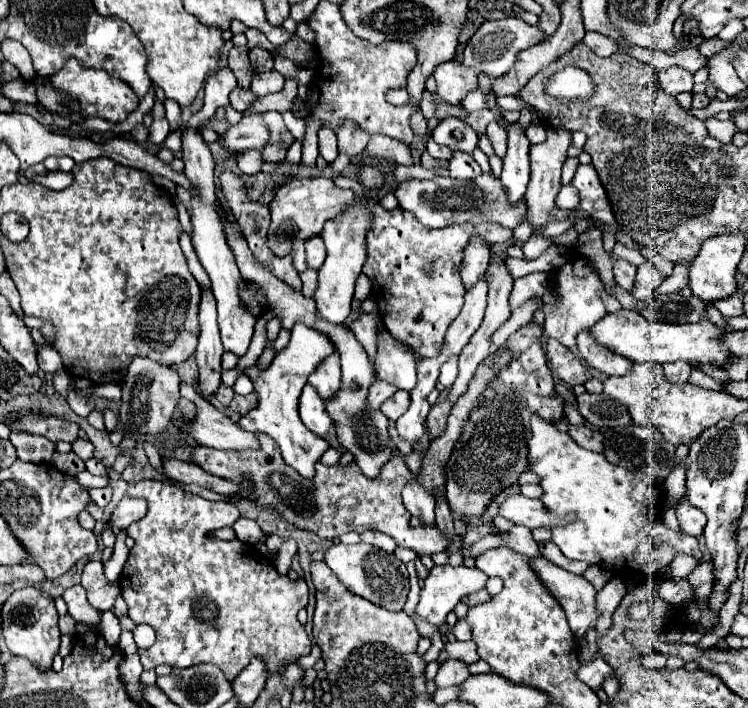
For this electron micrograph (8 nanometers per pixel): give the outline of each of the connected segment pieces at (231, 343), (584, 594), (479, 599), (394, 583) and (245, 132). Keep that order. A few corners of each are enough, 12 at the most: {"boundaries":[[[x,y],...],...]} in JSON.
{"boundaries":[[[182,130],[192,244],[212,280],[224,350],[244,356],[256,318],[216,206],[214,158]],[[540,556],[530,568],[564,608],[578,638],[600,610],[588,580]],[[486,588],[468,594],[464,602],[468,606],[478,606],[488,602],[492,596]],[[334,544],[324,562],[356,596],[404,610],[408,572],[370,544]],[[260,114],[244,116],[224,136],[226,150],[260,148],[268,128]]]}

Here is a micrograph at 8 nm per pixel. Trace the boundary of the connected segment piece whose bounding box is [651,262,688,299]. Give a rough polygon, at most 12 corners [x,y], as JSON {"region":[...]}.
{"region":[[678,262],[654,296],[688,286],[688,264]]}

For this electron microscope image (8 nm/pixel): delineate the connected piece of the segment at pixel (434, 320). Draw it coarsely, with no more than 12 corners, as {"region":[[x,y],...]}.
{"region":[[368,202],[372,298],[396,340],[438,356],[464,304],[472,234],[497,223],[424,228]]}

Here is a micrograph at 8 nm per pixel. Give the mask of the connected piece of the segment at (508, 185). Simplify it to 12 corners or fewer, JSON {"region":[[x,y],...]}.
{"region":[[518,124],[508,128],[502,186],[516,206],[528,186],[530,142]]}

